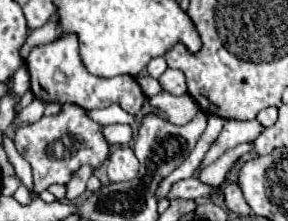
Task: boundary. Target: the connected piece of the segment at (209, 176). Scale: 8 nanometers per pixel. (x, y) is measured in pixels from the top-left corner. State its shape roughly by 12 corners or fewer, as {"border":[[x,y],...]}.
{"border":[[254,142],[226,150],[200,170],[198,180],[218,186],[234,162],[254,150]]}

